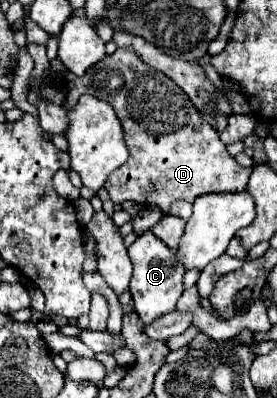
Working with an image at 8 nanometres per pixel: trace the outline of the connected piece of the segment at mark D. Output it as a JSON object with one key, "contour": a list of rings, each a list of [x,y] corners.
{"contour":[[[117,48],[111,56],[97,62],[91,74],[83,74],[81,78],[75,74],[65,76],[65,110],[71,110],[81,94],[93,94],[105,102],[109,100],[123,124],[131,156],[105,182],[111,200],[115,204],[131,200],[143,206],[159,206],[167,214],[175,200],[193,202],[203,192],[243,190],[251,168],[245,170],[229,156],[217,132],[203,122],[191,100],[171,78],[151,68],[141,76],[137,74],[139,66],[145,64],[131,48]]]}

